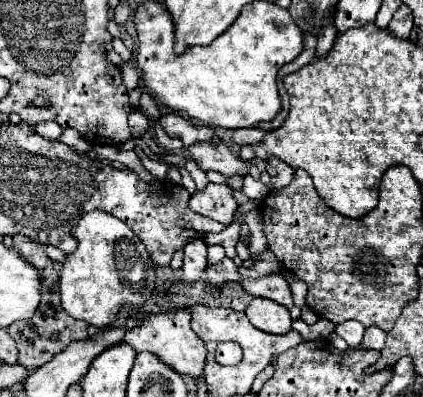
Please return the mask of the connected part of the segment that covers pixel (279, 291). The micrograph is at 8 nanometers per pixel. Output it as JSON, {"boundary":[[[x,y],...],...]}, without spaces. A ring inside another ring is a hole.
{"boundary":[[[268,274],[268,276],[262,276],[258,280],[244,278],[242,280],[242,286],[244,286],[244,290],[248,294],[262,296],[262,298],[270,298],[270,300],[282,304],[288,310],[292,310],[292,306],[294,306],[290,286],[288,286],[288,282],[280,274]]]}

